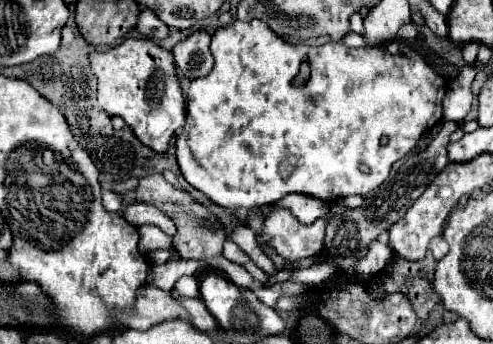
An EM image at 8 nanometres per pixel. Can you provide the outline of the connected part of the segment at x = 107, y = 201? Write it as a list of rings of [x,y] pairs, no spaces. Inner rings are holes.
[[[102,191],[102,205],[106,211],[116,213],[122,207],[122,195],[118,195],[114,191]]]

